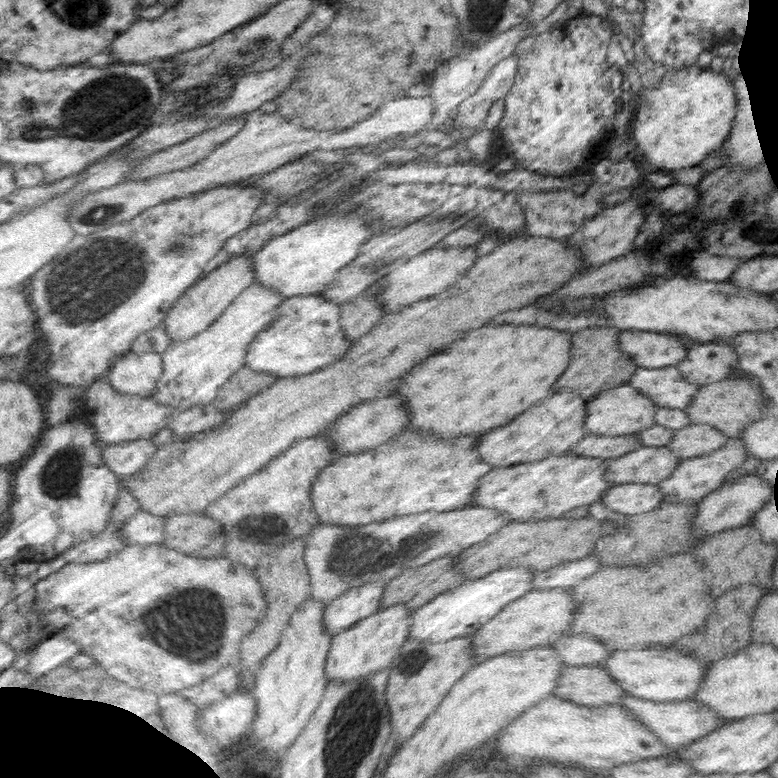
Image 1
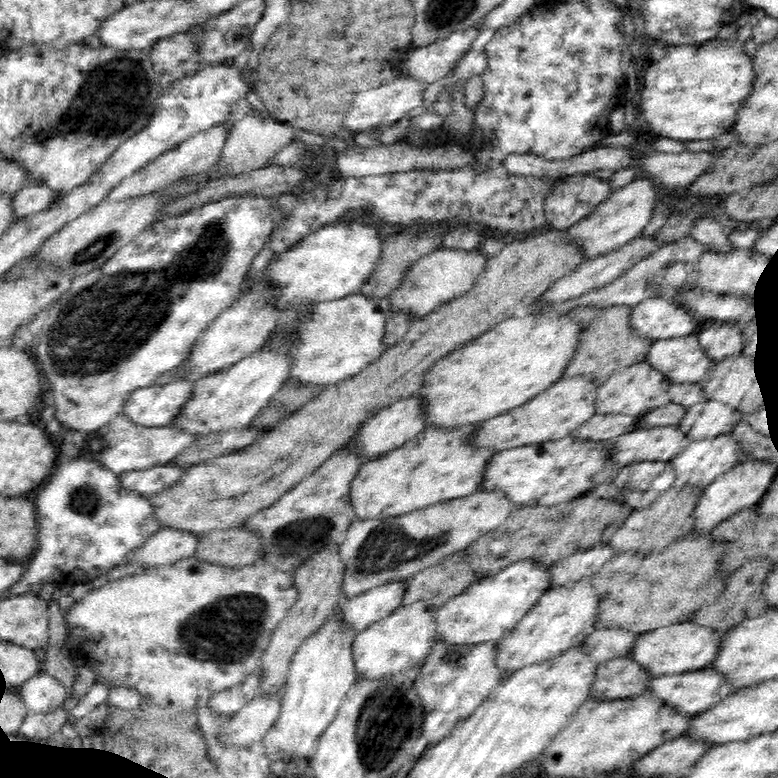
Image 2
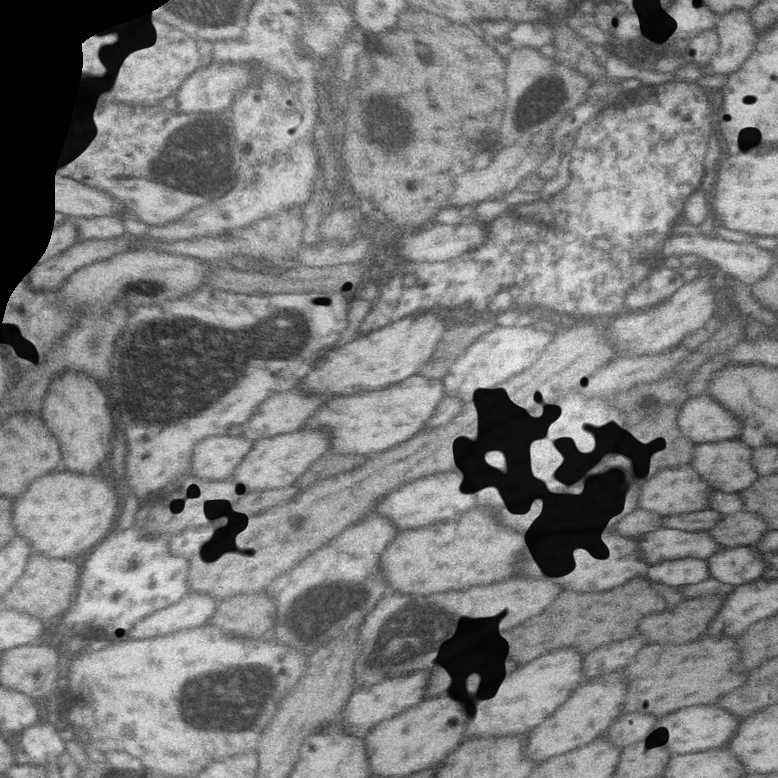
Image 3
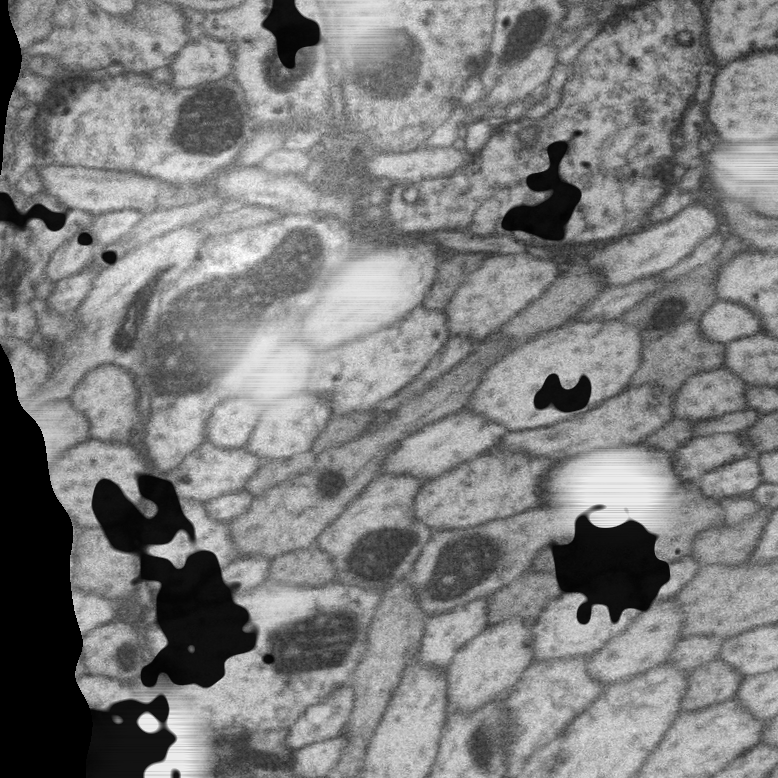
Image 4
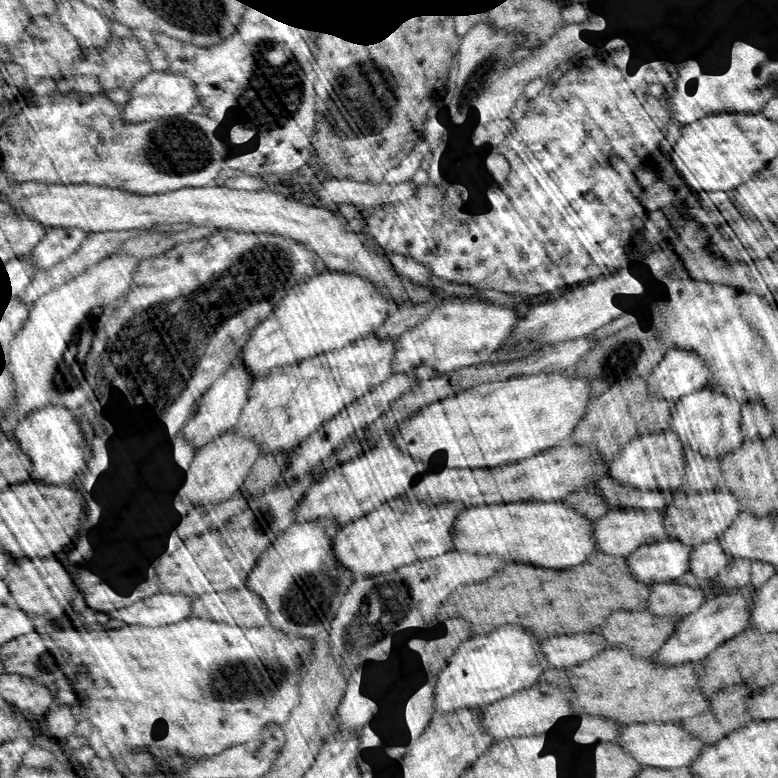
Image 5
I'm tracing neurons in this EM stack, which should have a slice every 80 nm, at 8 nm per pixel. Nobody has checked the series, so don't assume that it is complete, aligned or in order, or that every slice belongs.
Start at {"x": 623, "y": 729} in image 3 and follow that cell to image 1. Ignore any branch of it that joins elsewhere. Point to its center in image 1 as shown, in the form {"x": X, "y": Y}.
{"x": 580, "y": 649}

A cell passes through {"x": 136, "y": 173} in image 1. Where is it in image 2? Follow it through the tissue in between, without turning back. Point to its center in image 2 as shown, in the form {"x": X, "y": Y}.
{"x": 196, "y": 155}

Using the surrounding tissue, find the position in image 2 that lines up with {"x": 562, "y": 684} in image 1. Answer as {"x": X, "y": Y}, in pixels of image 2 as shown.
{"x": 609, "y": 677}

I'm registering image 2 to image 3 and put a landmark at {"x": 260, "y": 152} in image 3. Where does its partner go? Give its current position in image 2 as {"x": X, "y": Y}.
{"x": 175, "y": 86}

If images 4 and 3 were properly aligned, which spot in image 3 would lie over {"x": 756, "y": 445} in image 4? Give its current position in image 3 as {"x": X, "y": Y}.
{"x": 701, "y": 546}

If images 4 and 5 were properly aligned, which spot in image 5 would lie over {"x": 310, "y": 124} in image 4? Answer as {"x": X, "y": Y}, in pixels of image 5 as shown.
{"x": 287, "y": 156}

